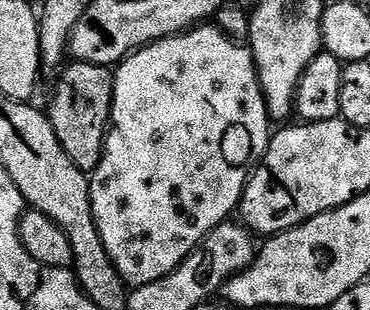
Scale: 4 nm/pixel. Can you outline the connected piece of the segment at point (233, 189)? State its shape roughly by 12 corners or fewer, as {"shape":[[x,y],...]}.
{"shape":[[215,26],[116,65],[89,176],[130,289],[238,211],[271,117]]}

